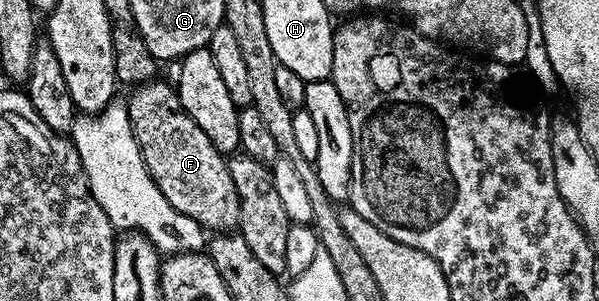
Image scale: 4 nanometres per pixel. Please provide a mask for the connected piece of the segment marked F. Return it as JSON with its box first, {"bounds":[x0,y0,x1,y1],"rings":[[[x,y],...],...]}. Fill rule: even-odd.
{"bounds":[126,80,240,234],"rings":[[[160,80],[135,86],[131,90],[132,98],[126,101],[134,139],[142,151],[148,173],[158,191],[166,195],[170,207],[182,215],[190,215],[190,219],[197,221],[205,231],[227,234],[239,226],[240,204],[225,154],[220,153],[214,143],[206,139],[202,127],[190,119],[182,107],[179,92]]]}

